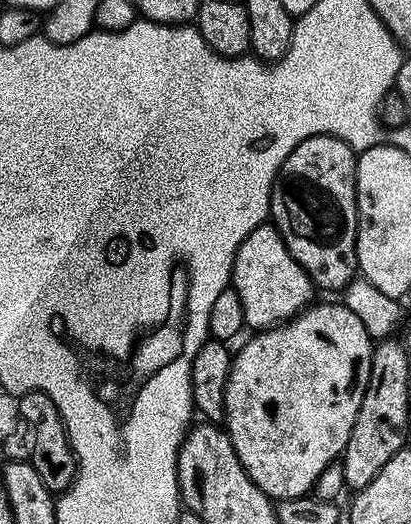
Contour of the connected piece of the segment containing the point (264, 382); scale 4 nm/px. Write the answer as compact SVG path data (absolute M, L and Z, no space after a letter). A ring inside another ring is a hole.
M337 303L337 305L317 304L310 304L283 325L275 325L271 329L254 332L253 338L241 350L236 350L225 388L225 419L223 425L235 447L235 455L239 455L239 463L243 463L247 475L251 475L253 482L270 499L277 501L290 501L296 497L306 496L319 479L319 475L323 475L325 468L334 464L344 453L345 444L355 427L355 419L359 415L359 407L363 403L363 395L367 391L367 383L371 375L371 359L373 358L375 341L374 338L369 336L367 327L363 327L363 322L353 312L347 311L344 303Z

